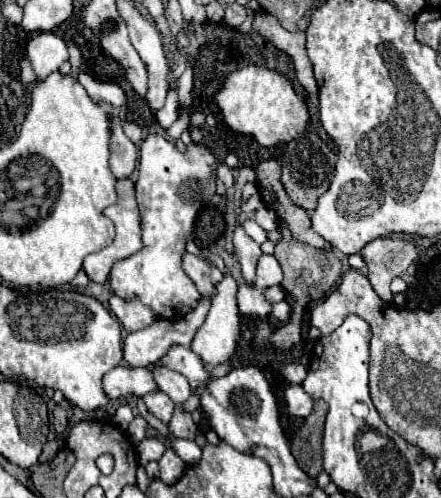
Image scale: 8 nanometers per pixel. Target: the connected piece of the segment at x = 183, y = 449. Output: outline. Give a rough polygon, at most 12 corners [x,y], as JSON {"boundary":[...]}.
{"boundary":[[176,439],[168,443],[158,440],[180,455],[186,465],[198,463],[200,447],[190,439]]}

